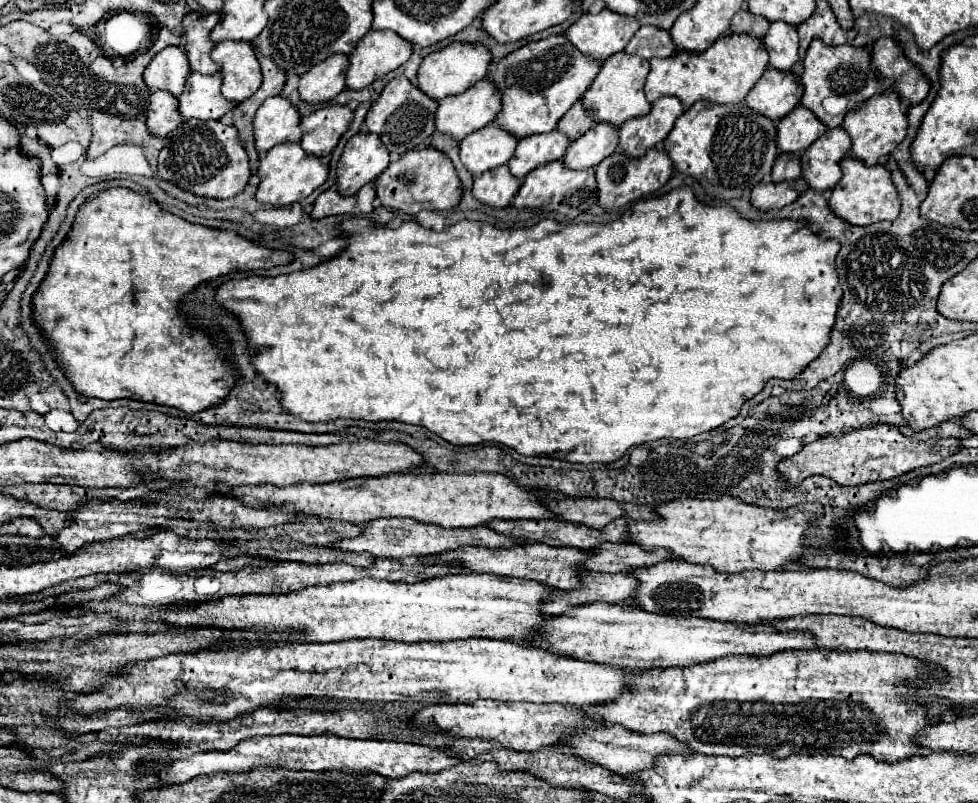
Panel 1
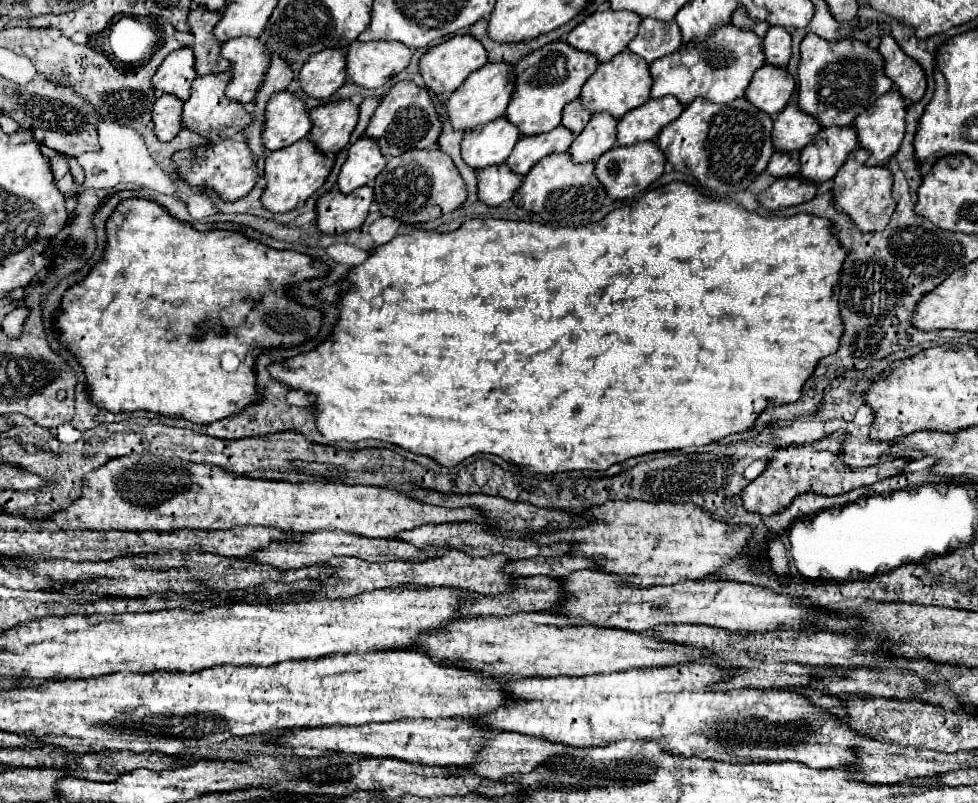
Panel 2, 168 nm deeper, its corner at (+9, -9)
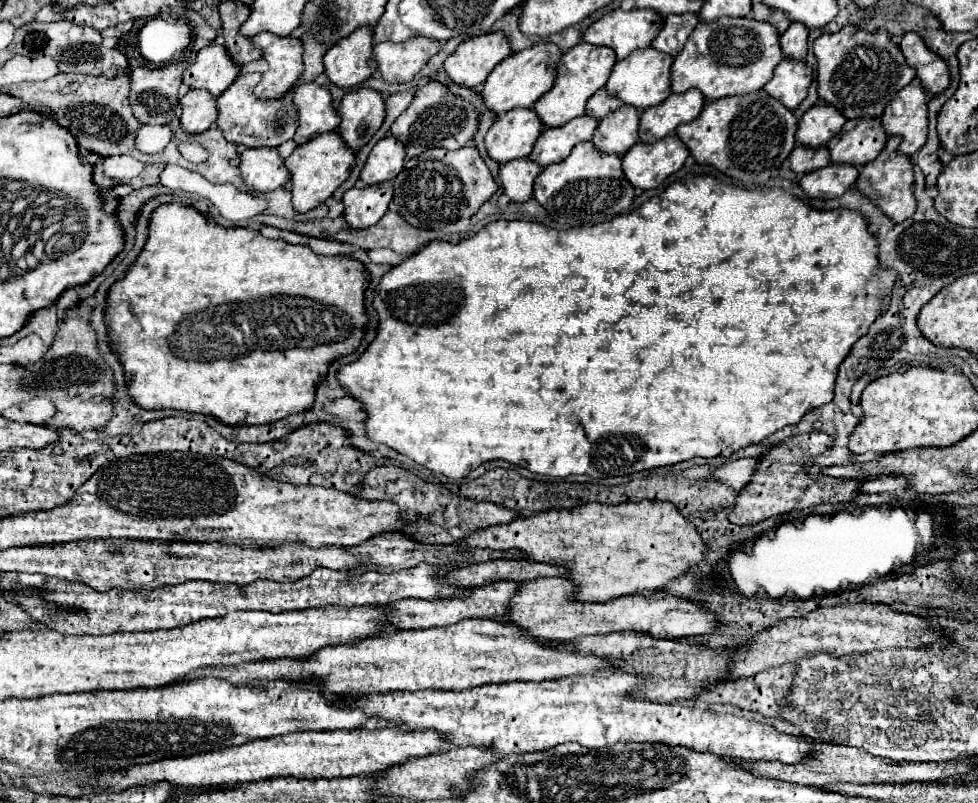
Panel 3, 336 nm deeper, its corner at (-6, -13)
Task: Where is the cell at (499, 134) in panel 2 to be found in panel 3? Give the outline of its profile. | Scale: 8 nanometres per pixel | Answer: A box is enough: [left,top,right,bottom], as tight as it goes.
[485,108,543,164]

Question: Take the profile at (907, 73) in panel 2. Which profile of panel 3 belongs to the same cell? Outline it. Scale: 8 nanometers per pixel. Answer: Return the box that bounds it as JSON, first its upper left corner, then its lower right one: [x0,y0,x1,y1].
[899,32,949,94]

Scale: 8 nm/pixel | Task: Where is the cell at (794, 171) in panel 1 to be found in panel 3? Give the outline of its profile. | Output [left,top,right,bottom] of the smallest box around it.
[789,146,815,174]

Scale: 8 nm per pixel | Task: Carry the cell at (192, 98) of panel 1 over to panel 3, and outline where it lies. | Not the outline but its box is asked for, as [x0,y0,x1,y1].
[217,74,299,148]

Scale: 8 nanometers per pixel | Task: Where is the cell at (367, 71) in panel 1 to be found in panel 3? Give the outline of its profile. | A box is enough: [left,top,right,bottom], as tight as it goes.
[373,36,441,84]

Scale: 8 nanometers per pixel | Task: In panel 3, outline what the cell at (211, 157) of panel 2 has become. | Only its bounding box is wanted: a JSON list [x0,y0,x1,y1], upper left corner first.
[239,148,291,192]

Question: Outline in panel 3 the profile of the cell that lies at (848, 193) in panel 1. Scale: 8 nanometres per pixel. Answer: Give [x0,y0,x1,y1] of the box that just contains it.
[855,136,917,224]

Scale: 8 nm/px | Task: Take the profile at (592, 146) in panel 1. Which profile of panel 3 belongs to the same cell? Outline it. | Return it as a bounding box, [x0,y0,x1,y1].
[593,104,639,156]

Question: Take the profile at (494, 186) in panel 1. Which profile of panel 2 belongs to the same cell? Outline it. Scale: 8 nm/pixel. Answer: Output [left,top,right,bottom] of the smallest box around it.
[478,164,522,206]

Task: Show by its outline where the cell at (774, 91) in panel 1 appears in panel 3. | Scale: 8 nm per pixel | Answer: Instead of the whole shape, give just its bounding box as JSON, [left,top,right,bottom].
[763,58,813,110]

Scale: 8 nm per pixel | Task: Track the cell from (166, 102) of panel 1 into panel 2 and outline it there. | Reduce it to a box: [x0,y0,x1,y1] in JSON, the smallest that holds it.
[152,94,182,142]

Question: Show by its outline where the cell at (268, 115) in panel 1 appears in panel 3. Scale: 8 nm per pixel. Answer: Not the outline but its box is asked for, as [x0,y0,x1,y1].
[293,82,341,144]

